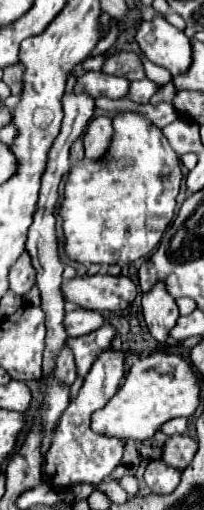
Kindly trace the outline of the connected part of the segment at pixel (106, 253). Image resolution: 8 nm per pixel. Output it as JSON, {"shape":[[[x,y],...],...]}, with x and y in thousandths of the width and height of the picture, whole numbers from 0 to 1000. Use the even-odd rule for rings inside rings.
{"shape":[[[578,222],[549,245],[549,292],[510,316],[402,312],[353,327],[294,398],[324,496],[402,520],[627,520],[716,504],[843,433],[882,375],[882,312],[765,245],[667,222]]]}

